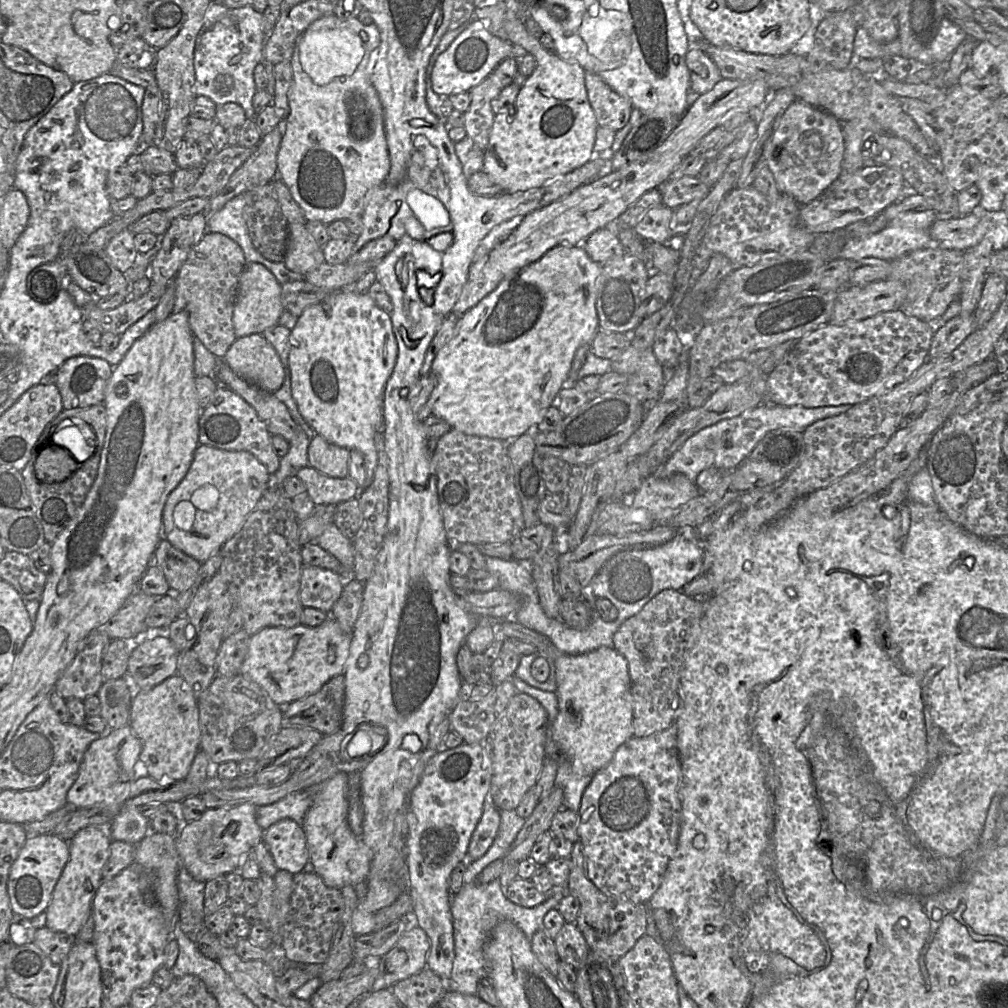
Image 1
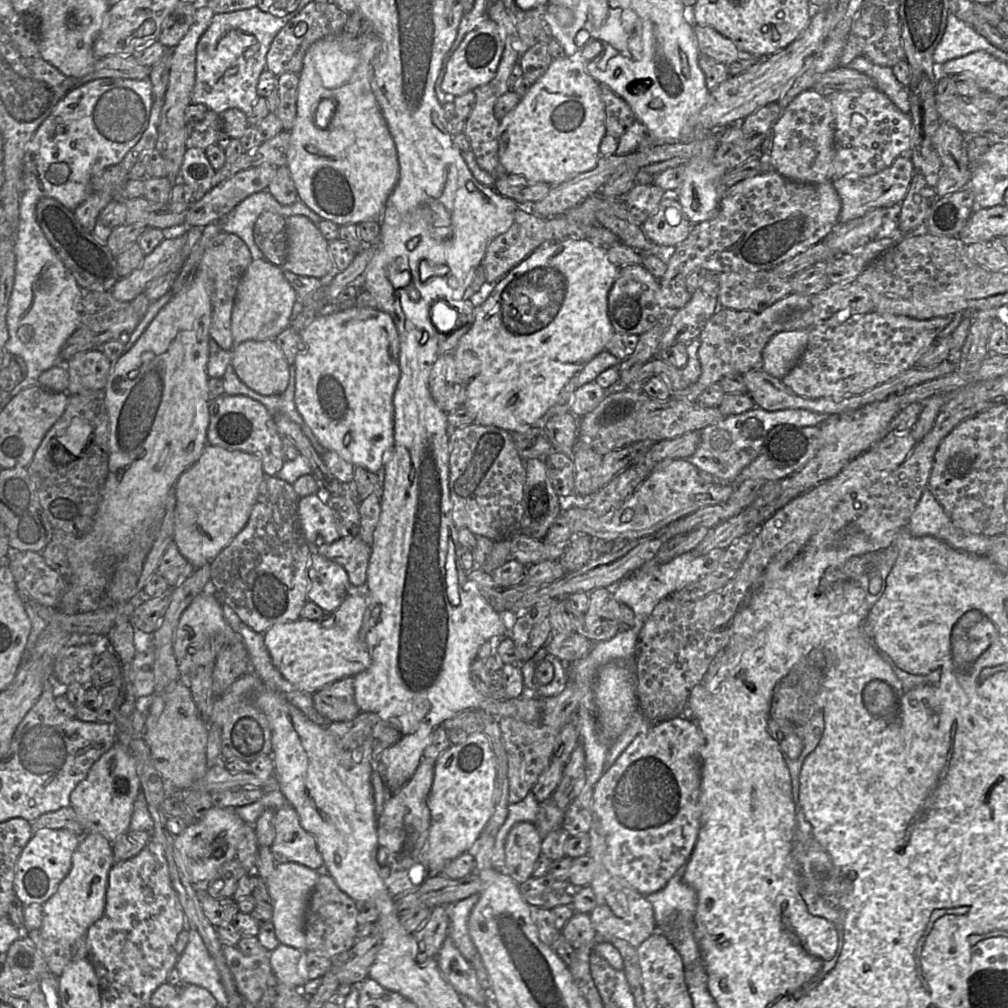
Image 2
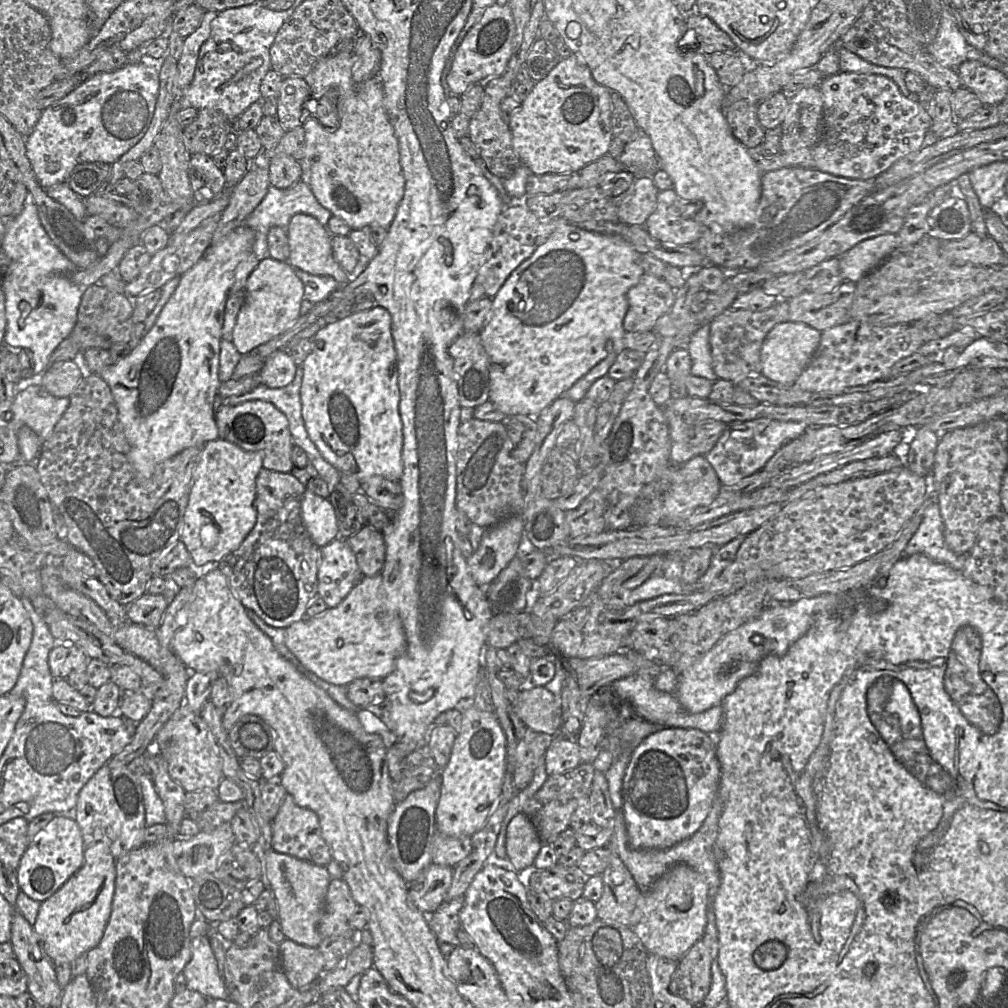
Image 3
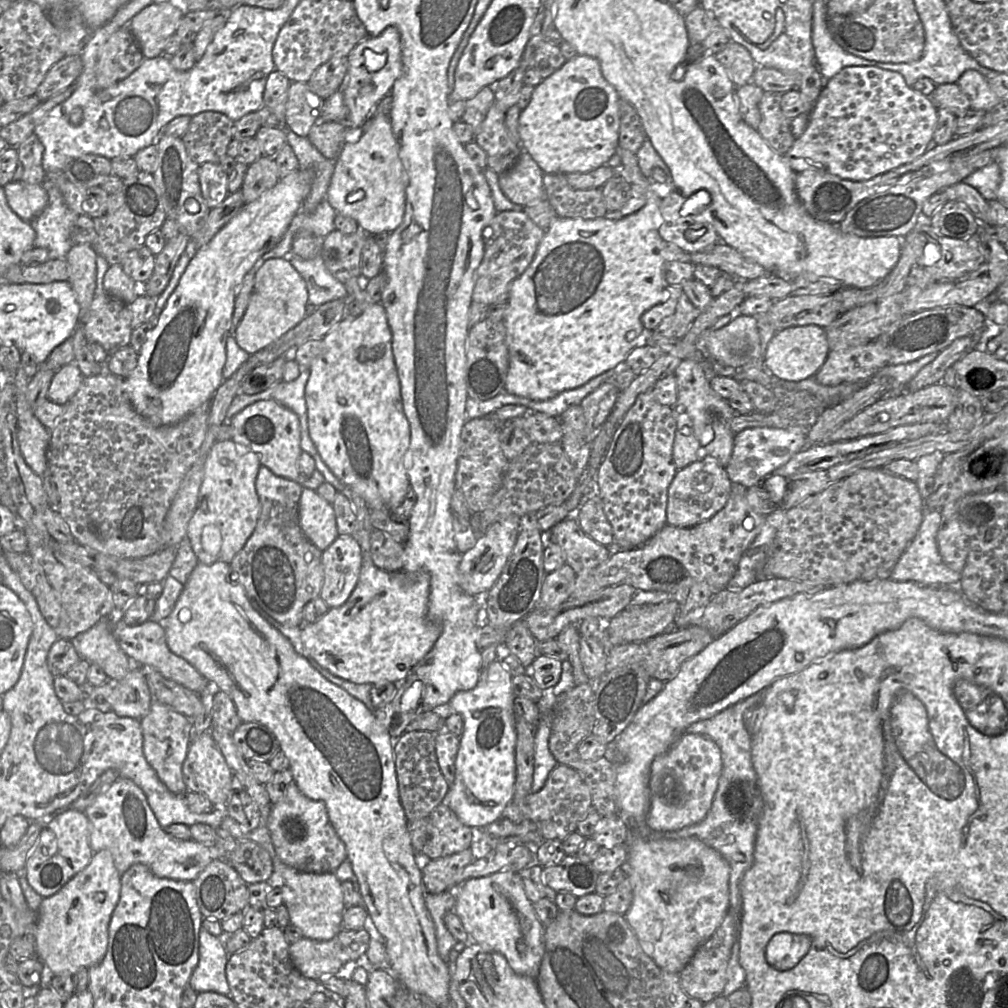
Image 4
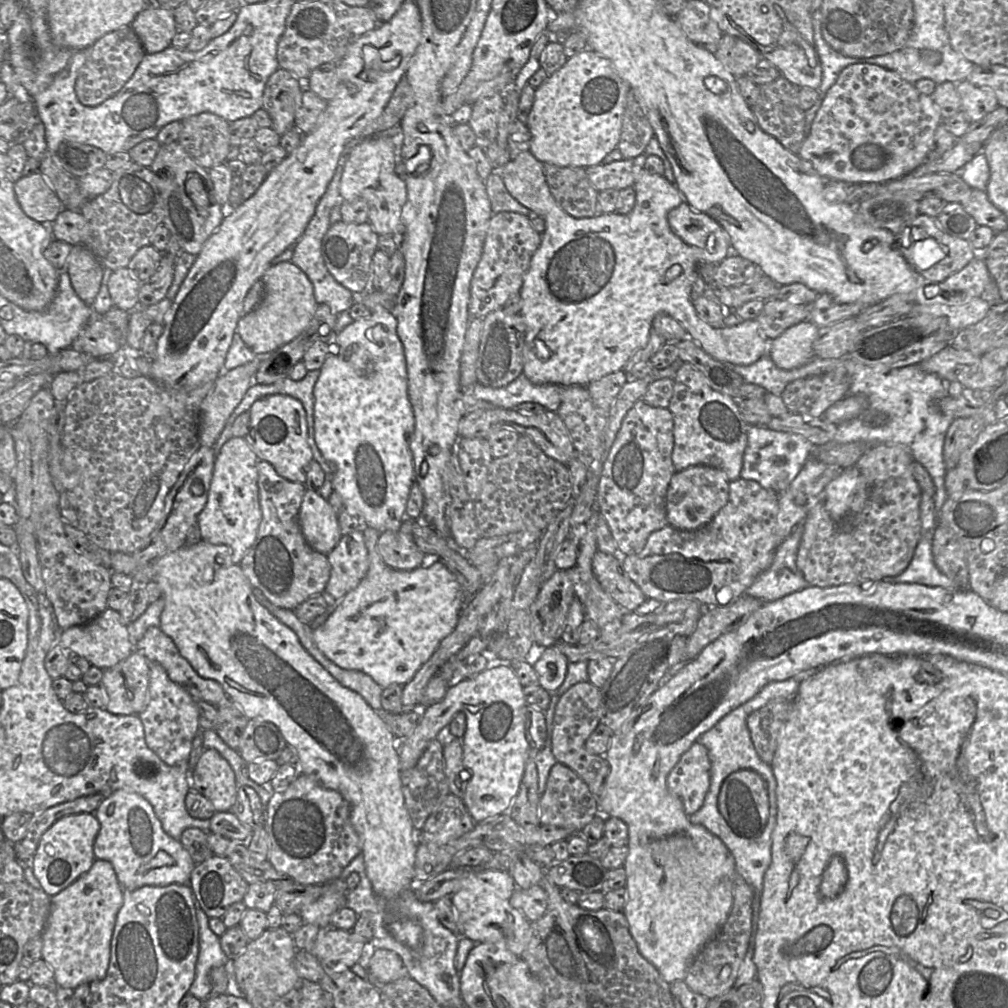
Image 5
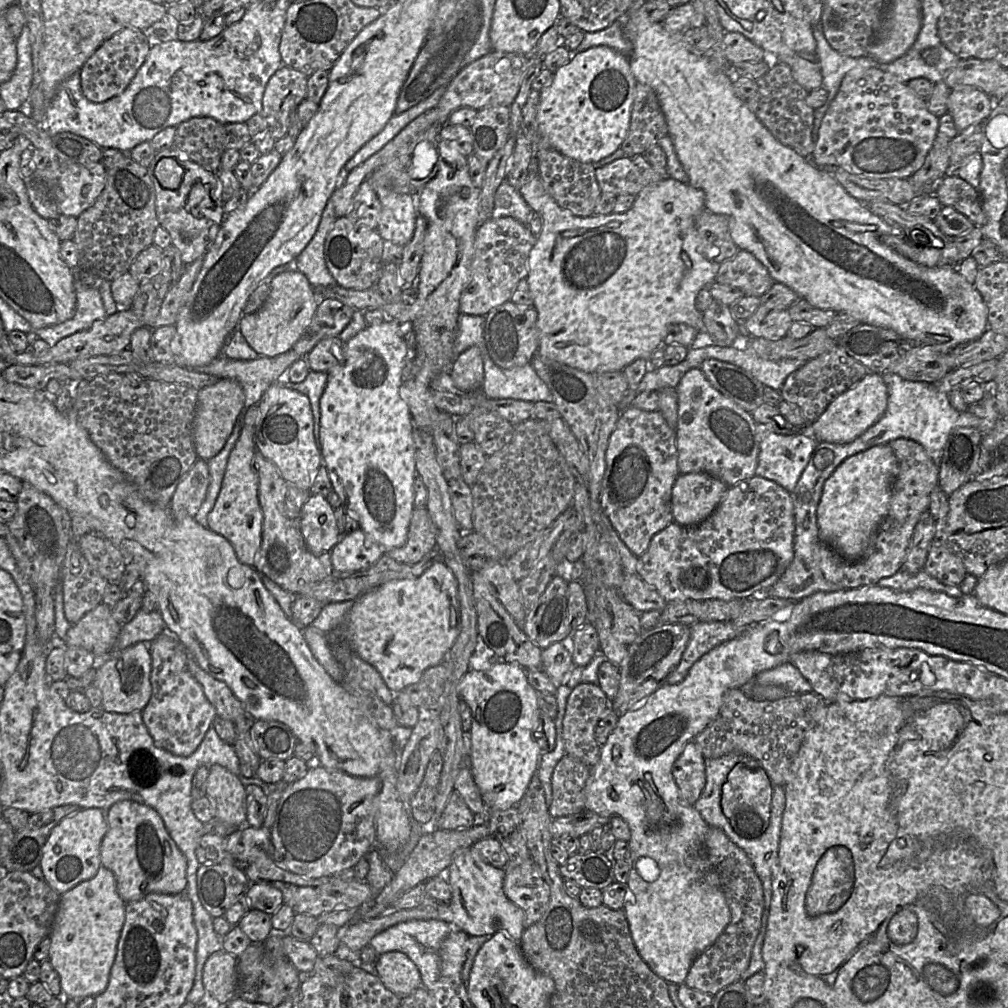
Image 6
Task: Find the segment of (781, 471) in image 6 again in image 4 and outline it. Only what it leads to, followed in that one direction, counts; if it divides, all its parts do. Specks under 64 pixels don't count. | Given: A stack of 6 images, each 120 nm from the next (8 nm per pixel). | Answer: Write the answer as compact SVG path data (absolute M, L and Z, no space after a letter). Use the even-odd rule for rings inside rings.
M751 427L745 428L734 436L731 458L724 467L732 483L751 487L775 469L787 463L792 456L806 447L809 427Z

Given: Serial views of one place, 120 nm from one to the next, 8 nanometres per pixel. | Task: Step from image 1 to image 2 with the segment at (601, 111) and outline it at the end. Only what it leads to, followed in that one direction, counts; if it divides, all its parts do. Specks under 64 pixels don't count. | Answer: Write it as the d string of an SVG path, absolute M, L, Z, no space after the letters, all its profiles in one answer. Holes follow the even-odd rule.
M600 85L600 96L605 108L606 134L618 140L634 123L635 115L630 106L605 85Z

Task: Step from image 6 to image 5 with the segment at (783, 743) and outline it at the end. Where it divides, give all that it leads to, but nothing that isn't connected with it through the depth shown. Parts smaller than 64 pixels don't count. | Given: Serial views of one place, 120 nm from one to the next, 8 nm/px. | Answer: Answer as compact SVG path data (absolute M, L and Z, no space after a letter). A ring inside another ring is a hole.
M793 699L767 703L746 720L753 745L760 758L771 767L780 731L793 710Z

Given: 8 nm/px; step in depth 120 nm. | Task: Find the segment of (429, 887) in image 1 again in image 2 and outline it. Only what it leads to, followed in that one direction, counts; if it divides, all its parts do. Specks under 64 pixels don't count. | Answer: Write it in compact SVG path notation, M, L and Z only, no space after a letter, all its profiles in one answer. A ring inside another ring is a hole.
M484 732L468 734L464 742L452 745L437 758L433 784L427 798L427 806L431 814L427 860L431 875L441 875L453 859L468 852L479 838L494 813L496 778L496 756ZM447 936L436 960L444 979L458 992L466 995L479 1004L485 1004L490 993L478 982L471 962L466 960Z

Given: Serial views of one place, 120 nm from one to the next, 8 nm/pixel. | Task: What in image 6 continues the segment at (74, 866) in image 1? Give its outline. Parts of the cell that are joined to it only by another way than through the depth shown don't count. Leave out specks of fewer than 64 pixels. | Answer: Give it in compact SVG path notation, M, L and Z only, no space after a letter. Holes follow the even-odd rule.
M101 866L94 877L61 895L51 932L49 957L59 974L62 996L81 1001L105 991L126 917L126 902L118 893L114 873Z

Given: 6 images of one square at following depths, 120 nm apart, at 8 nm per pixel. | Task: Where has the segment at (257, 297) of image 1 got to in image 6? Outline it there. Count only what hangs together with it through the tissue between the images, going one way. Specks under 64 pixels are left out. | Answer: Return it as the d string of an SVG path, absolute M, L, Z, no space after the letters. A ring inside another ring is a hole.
M290 269L275 276L270 283L270 293L263 306L247 315L242 315L238 323L238 329L243 334L247 343L261 357L276 357L292 350L294 344L310 326L319 303L319 295L301 272Z

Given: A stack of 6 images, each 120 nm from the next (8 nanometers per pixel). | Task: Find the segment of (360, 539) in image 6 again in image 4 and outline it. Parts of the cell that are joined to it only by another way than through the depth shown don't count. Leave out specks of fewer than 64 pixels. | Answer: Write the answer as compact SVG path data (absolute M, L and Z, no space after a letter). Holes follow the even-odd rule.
M352 535L338 536L321 559L324 580L319 597L329 609L343 605L355 589L362 567L361 548Z

